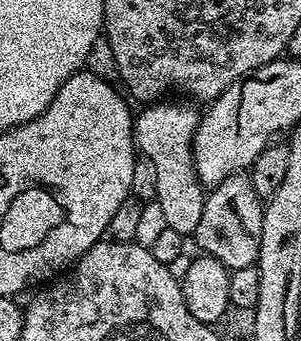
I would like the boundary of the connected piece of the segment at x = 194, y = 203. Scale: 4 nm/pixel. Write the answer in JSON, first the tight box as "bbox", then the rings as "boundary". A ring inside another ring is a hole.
{"bbox":[134,99,205,235],"boundary":[[[163,99],[158,103],[148,104],[138,110],[134,118],[135,127],[135,147],[141,154],[142,160],[153,165],[154,174],[157,175],[155,202],[161,205],[162,214],[165,215],[165,223],[168,229],[177,231],[184,235],[194,234],[197,223],[201,223],[201,211],[205,207],[205,186],[199,181],[199,176],[195,170],[195,132],[199,126],[200,110],[195,110],[196,106],[191,103],[178,105],[175,99]]]}

